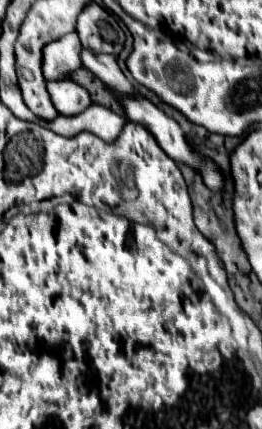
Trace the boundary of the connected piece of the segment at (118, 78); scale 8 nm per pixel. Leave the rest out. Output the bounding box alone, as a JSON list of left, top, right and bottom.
[83,50,135,96]

